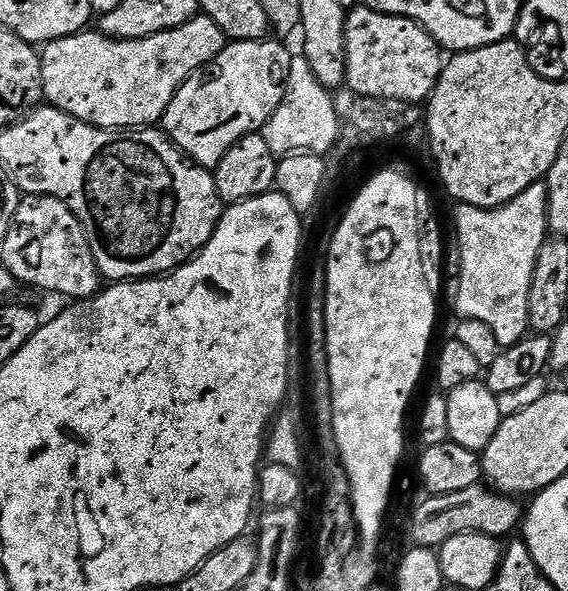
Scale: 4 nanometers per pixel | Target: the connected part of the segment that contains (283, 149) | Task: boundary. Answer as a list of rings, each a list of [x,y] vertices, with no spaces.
[[[298,55],[291,60],[285,95],[276,113],[260,133],[268,141],[268,147],[272,149],[274,155],[281,157],[299,151],[321,154],[324,145],[335,146],[341,132],[342,121],[341,118],[338,119],[331,95],[333,94],[329,88],[320,85],[316,80],[305,56]]]

